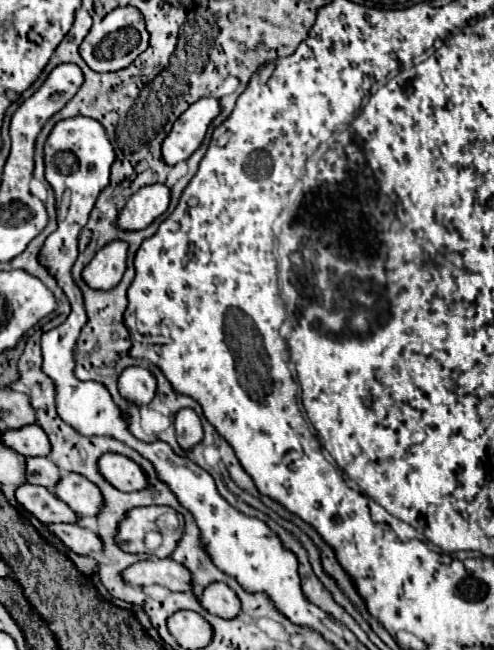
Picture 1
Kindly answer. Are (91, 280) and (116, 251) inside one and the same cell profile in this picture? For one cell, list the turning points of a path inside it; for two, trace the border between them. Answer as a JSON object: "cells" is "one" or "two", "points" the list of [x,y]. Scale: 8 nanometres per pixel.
{"cells":"one","points":[[103,276]]}

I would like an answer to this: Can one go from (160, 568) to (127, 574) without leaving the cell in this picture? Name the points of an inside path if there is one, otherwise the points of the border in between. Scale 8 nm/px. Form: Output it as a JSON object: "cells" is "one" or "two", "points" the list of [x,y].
{"cells":"one","points":[[143,566]]}

